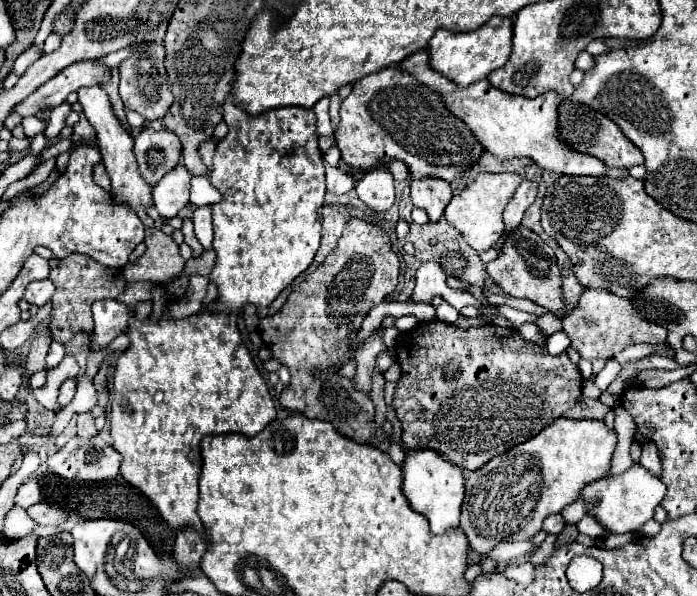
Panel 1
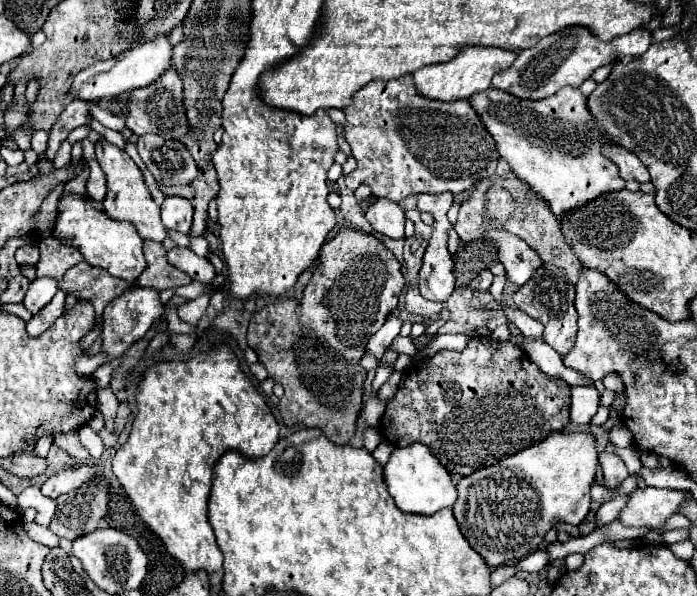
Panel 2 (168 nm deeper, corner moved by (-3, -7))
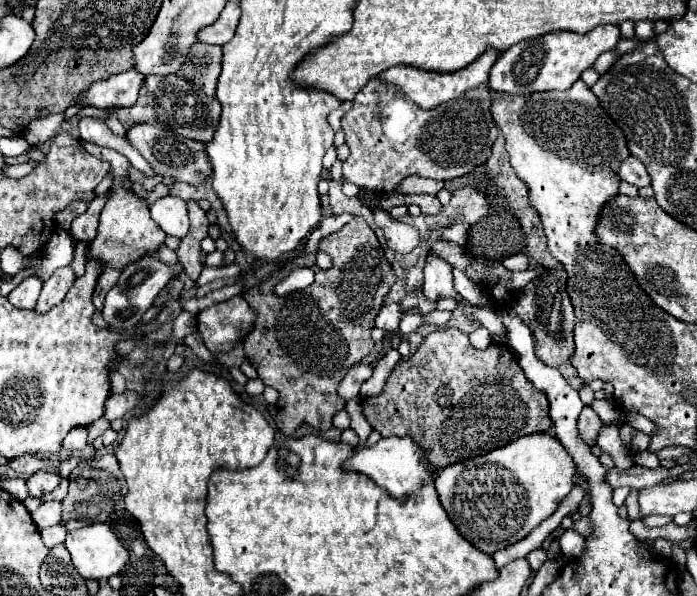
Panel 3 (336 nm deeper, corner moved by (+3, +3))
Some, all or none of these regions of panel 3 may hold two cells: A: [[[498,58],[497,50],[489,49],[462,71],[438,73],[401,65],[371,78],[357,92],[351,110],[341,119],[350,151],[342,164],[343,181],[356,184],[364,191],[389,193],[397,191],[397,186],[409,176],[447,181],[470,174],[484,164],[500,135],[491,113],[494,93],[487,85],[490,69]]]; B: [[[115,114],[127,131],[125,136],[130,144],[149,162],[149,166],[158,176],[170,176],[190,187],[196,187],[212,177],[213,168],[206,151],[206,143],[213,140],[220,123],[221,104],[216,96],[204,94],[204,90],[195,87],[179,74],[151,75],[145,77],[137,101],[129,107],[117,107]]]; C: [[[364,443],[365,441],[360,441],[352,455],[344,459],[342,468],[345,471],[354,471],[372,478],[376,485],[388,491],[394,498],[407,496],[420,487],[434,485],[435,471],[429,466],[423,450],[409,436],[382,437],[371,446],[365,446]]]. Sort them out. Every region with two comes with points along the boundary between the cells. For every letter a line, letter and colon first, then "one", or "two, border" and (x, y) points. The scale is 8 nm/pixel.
A: two, border (379, 77), (382, 83), (390, 84), (421, 109), (432, 109), (466, 89), (486, 83)
B: two, border (126, 130), (136, 123), (151, 123), (205, 143)
C: one

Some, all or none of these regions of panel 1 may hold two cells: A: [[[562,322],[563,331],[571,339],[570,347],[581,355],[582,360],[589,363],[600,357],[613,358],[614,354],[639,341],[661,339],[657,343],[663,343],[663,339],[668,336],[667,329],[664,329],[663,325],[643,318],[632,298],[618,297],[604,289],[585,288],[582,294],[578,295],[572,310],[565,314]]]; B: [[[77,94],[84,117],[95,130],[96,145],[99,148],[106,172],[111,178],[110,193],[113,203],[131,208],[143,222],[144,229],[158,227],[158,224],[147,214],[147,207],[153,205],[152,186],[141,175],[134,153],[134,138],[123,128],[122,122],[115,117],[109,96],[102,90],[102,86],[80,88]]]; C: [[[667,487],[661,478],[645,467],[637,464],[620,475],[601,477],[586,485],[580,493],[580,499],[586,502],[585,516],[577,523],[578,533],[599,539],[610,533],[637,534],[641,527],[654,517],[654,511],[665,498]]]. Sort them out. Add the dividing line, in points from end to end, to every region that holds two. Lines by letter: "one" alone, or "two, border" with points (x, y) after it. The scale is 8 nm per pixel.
A: one
B: one
C: two, border (588, 512), (599, 522), (610, 532)

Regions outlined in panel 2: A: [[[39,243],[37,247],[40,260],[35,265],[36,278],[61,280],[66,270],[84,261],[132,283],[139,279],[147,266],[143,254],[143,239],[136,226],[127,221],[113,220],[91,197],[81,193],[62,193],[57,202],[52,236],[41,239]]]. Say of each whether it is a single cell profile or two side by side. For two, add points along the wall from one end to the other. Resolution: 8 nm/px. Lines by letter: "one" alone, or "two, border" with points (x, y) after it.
A: two, border (51, 236), (62, 244), (73, 247), (83, 260)

